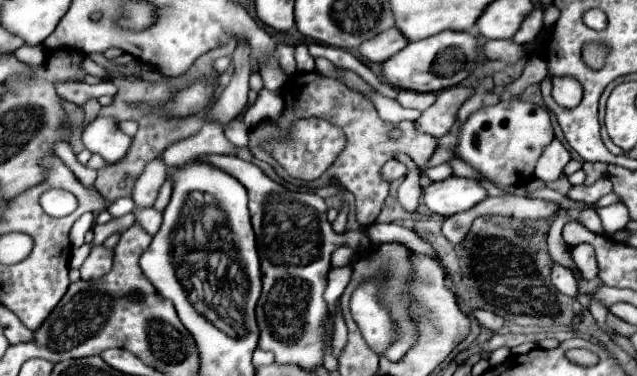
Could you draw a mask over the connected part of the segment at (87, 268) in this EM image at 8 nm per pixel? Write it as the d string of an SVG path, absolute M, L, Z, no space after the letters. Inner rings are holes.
M103 244L93 246L91 254L81 266L81 280L97 280L109 272L113 266L113 250L105 248Z

